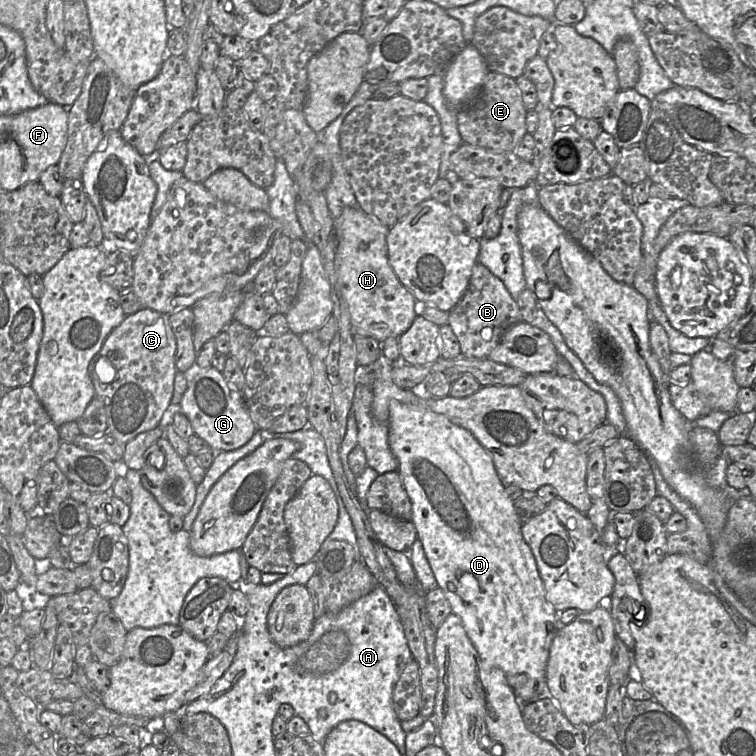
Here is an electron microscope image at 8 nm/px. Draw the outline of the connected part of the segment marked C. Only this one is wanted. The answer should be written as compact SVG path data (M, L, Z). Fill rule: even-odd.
M150 308L128 315L106 338L100 352L89 365L96 396L103 400L108 420L107 432L118 442L127 444L137 435L158 427L171 403L174 381L176 338L169 315ZM103 357L116 369L115 380L105 384L99 380L96 363Z

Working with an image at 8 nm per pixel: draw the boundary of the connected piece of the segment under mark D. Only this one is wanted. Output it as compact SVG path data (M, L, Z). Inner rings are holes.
M398 400L389 401L388 442L391 451L399 462L398 472L404 488L412 505L412 518L417 532L417 538L421 541L426 558L433 571L438 587L443 591L448 600L452 613L455 613L462 621L462 625L480 660L484 666L501 669L513 689L515 697L524 705L538 700L546 693L546 667L550 653L550 646L556 632L560 627L559 614L545 599L545 589L537 570L534 555L524 541L521 532L521 522L514 508L514 501L505 491L505 486L500 481L496 472L492 457L474 435L467 429L452 423L442 414L433 412L424 406L407 405Z

